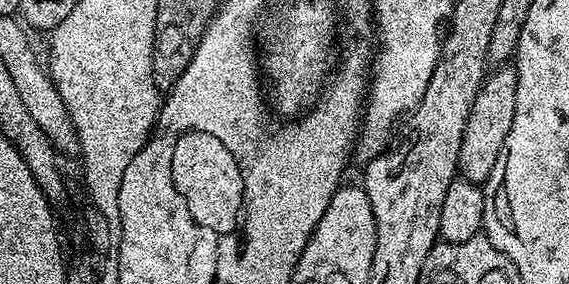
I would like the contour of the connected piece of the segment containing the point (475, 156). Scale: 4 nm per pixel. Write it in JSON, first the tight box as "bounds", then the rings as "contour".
{"bounds":[458,65,517,184],"contour":[[[499,65],[495,71],[486,76],[479,92],[473,97],[473,105],[469,113],[469,121],[465,121],[465,133],[461,137],[461,153],[459,154],[458,174],[471,183],[486,184],[490,175],[496,174],[504,156],[503,146],[509,137],[509,129],[513,129],[513,113],[517,113],[517,73],[514,66]]]}

